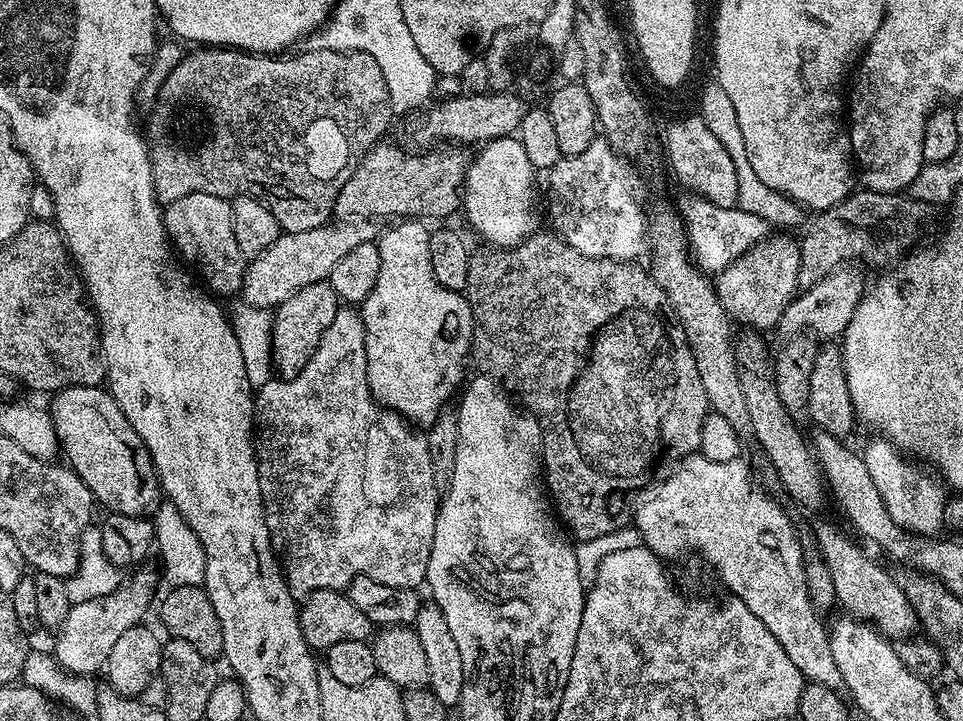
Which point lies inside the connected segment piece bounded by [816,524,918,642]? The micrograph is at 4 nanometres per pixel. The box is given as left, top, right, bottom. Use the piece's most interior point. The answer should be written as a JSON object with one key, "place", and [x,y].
{"place":[865,589]}

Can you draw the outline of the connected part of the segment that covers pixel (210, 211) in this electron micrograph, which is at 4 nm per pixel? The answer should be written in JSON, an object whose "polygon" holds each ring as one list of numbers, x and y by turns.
{"polygon":[[201,192,186,194,167,205,162,215,169,241,179,259,190,266,191,271,206,285,209,293,223,298,232,296,235,292,237,295,243,289,246,257,242,250,238,250,238,242,234,238,232,205,225,197]]}

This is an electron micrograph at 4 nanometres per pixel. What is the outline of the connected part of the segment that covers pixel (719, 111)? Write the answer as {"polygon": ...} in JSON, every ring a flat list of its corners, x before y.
{"polygon":[[709,82,704,88,704,93,700,96,700,109,698,115,701,120,710,126,710,131,726,146,730,158,734,158,734,170,738,170,738,198,737,205,743,212,758,214,763,220,767,220,769,225,785,224,788,228,796,228,803,222,806,216,805,209,799,204,795,204,788,196,783,196,778,190,766,186,758,174,750,167,750,158,746,158,746,146,742,143,742,129,738,126,738,117,734,115,734,106,730,102,730,97,726,95,726,90,715,82]]}

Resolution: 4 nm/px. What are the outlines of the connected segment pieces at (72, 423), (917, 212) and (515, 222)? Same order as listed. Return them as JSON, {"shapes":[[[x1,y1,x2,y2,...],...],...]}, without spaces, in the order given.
{"shapes":[[[70,386,60,389,51,400,52,425,63,459,86,482,93,501,109,513,148,516,157,507,156,499,161,499,160,480,142,438,107,387]],[[853,191,842,202,824,212,815,213,816,225,799,241,798,282,808,289,845,262,869,264,884,270,897,263,909,250,917,247,916,239,924,228,929,205,898,192]],[[503,136,500,139,487,141,478,151,479,154,469,161,462,185,462,212,465,212,469,224,477,234,491,247,503,250,511,248,528,236,539,231,540,212,542,216,542,196,538,194,536,186,536,169,526,155,519,137]]]}

